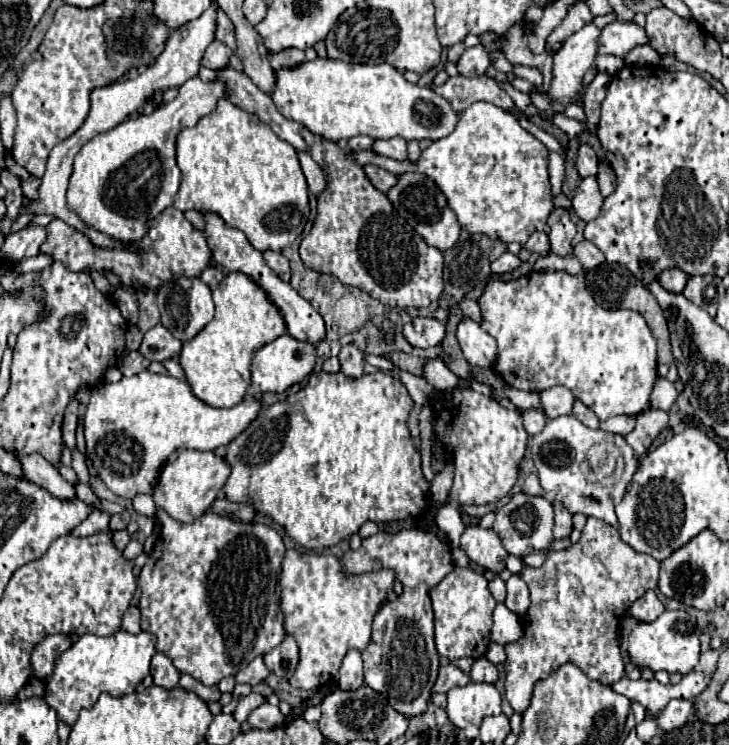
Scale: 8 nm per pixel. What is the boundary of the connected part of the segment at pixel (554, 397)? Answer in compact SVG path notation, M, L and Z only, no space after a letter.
M550 387L540 393L542 407L550 419L560 415L570 415L574 407L574 395L566 387Z

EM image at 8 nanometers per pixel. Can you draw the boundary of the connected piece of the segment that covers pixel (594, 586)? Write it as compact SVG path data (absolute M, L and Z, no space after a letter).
M594 517L588 519L582 529L582 537L576 545L566 551L550 551L544 565L538 569L524 567L522 579L530 589L532 605L528 613L522 617L524 635L516 643L506 645L506 697L516 713L524 713L530 705L532 687L538 679L548 677L550 671L558 669L564 663L576 663L590 679L596 679L604 685L612 685L626 677L624 661L620 655L618 643L618 625L622 615L630 609L630 605L642 597L646 591L654 589L658 583L658 567L660 563L650 555L636 553L630 545L626 545L620 533L604 521Z

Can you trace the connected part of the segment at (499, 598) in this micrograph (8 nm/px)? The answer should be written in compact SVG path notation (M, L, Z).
M494 577L488 583L488 587L490 587L490 593L496 599L496 603L504 603L506 601L506 583L500 577Z

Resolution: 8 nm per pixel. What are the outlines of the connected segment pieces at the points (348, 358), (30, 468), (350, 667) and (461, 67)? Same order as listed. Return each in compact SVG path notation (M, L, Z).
M352 343L342 345L342 349L338 353L338 359L340 359L344 375L360 377L364 373L364 355L356 345L352 345Z
M12 453L24 471L24 477L40 487L44 487L46 491L50 491L54 497L58 499L72 499L74 497L74 487L70 483L66 483L58 471L54 469L54 465L50 465L42 455L38 453L30 453L30 457L18 457L18 453Z
M350 651L340 667L338 673L338 687L344 691L354 691L364 685L364 675L362 675L362 657L358 651Z
M478 45L478 47L466 49L456 65L458 65L458 73L460 75L464 75L464 77L472 77L472 75L478 77L478 75L484 75L484 71L488 69L490 59L488 59L486 49L482 45Z

